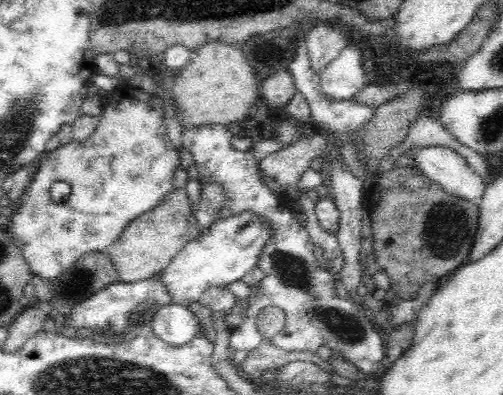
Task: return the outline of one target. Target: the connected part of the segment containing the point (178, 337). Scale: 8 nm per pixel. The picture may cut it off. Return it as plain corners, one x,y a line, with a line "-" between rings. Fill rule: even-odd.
164,305
156,308
151,318
154,335
174,347
190,343
194,337
202,335
200,321
188,307

